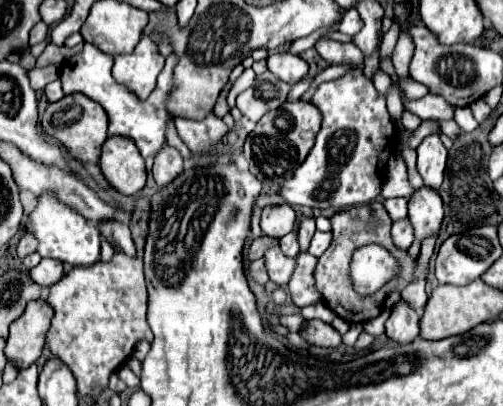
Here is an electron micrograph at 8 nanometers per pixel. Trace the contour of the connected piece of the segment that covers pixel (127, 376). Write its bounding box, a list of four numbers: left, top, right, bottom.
[117,364,139,388]

